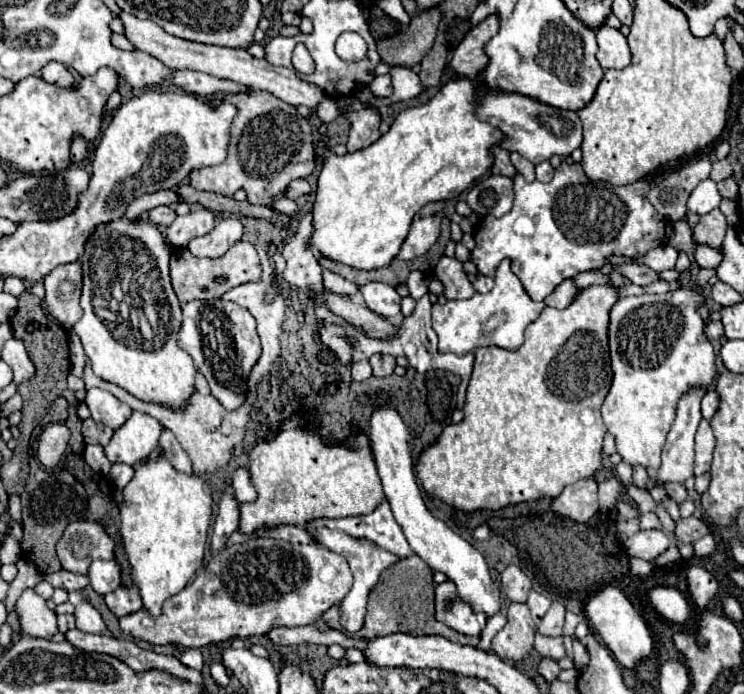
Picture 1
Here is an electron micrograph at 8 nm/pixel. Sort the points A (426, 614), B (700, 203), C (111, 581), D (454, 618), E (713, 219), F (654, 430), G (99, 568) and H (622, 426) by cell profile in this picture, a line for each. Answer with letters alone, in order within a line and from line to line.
A
B
C G
D
E
F H

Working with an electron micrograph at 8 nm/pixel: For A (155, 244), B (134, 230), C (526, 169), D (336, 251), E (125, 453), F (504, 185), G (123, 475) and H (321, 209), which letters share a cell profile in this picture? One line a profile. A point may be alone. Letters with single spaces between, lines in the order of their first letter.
A B
C
D H
E
F
G

